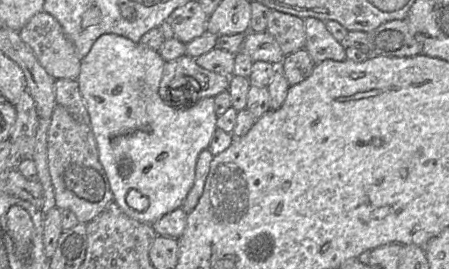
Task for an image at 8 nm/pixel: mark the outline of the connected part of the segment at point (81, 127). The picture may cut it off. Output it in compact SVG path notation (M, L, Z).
M56 105L48 128L47 164L54 187L56 207L74 212L79 223L89 223L113 201L113 193L99 160L91 126L75 120L61 105Z

